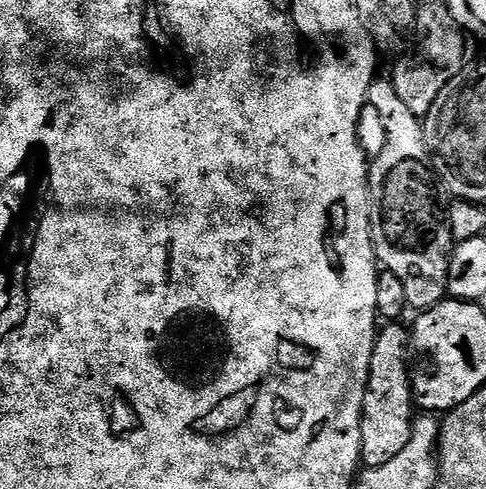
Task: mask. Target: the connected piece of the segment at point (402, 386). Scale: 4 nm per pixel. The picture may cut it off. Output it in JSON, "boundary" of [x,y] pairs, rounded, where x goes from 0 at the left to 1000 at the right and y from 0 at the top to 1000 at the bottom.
{"boundary":[[[798,661],[774,683],[770,718],[761,734],[761,767],[745,824],[745,906],[741,941],[759,959],[802,947],[844,906],[852,859],[848,763],[844,761],[844,681],[823,661]]]}

